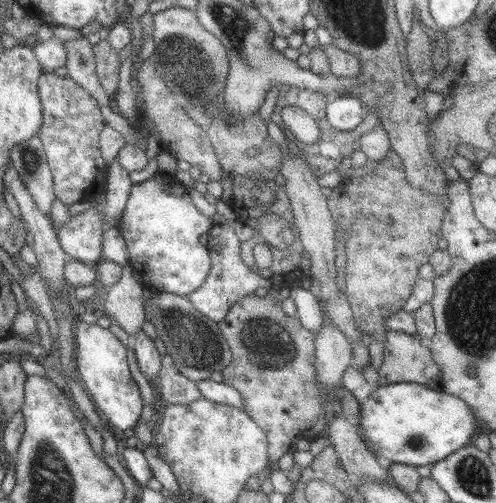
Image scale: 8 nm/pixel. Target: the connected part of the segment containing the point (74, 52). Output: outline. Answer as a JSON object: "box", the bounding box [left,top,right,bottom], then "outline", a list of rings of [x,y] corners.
{"box":[61,35,111,107],"outline":[[[85,35],[79,39],[61,41],[66,52],[65,67],[70,77],[79,87],[82,87],[96,102],[102,107],[109,107],[111,97],[108,97],[98,79],[98,74],[94,71],[94,51],[93,46],[88,42]]]}

